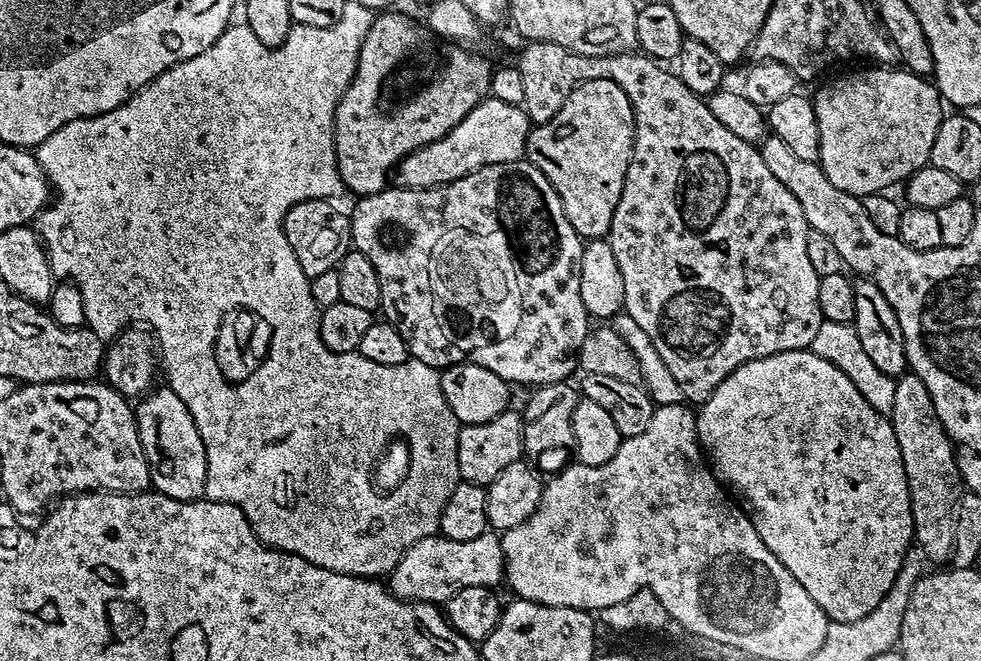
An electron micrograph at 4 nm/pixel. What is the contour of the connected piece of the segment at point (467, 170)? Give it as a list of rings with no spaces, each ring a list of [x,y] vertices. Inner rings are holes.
[[[485,98],[478,106],[474,106],[474,110],[470,110],[470,114],[466,114],[466,118],[462,118],[462,122],[458,122],[458,126],[454,126],[454,130],[450,130],[450,134],[438,138],[438,142],[430,142],[426,146],[422,146],[418,151],[412,152],[406,159],[401,160],[398,165],[399,183],[406,188],[436,188],[440,184],[454,182],[488,164],[523,160],[528,147],[529,131],[528,113],[521,105]]]

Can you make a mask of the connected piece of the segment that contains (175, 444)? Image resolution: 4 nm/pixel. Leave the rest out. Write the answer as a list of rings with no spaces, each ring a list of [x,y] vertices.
[[[158,388],[149,391],[134,408],[138,438],[152,479],[151,487],[175,500],[197,501],[204,496],[206,486],[206,446],[202,434],[198,434],[198,426],[194,426],[186,402],[182,402],[171,388]]]

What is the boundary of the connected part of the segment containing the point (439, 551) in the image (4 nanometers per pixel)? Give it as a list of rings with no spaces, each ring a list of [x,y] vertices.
[[[495,531],[483,532],[478,538],[472,538],[467,542],[455,541],[439,534],[427,536],[418,542],[414,542],[414,546],[406,549],[402,554],[402,558],[390,573],[390,579],[392,579],[390,590],[404,600],[412,600],[412,592],[420,592],[420,600],[428,603],[444,604],[454,593],[466,589],[468,586],[497,587],[498,582],[501,583],[505,577],[504,566],[504,551],[501,548],[500,536]]]

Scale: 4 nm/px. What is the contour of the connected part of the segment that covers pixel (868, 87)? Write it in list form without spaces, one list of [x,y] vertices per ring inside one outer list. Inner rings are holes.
[[[868,66],[830,81],[815,95],[815,117],[818,118],[820,131],[820,159],[826,178],[846,190],[851,196],[861,198],[883,193],[886,187],[907,181],[920,168],[929,163],[930,150],[933,149],[934,137],[944,117],[942,102],[937,88],[930,80],[896,66]]]

